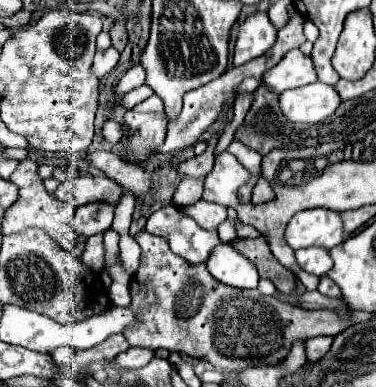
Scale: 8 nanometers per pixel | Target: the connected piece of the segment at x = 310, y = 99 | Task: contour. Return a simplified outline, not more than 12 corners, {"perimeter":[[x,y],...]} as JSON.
{"perimeter":[[332,85],[280,95],[292,123],[322,123],[342,103]]}

